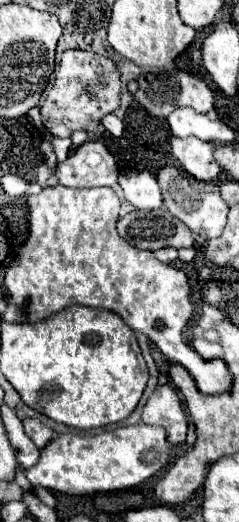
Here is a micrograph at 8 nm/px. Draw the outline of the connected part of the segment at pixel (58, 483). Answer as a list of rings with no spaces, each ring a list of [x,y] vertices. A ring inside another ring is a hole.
[[[122,426],[94,436],[60,434],[40,450],[40,460],[26,470],[30,484],[70,496],[130,489],[156,474],[170,460],[166,432],[160,426]],[[112,468],[112,470],[110,470]]]

